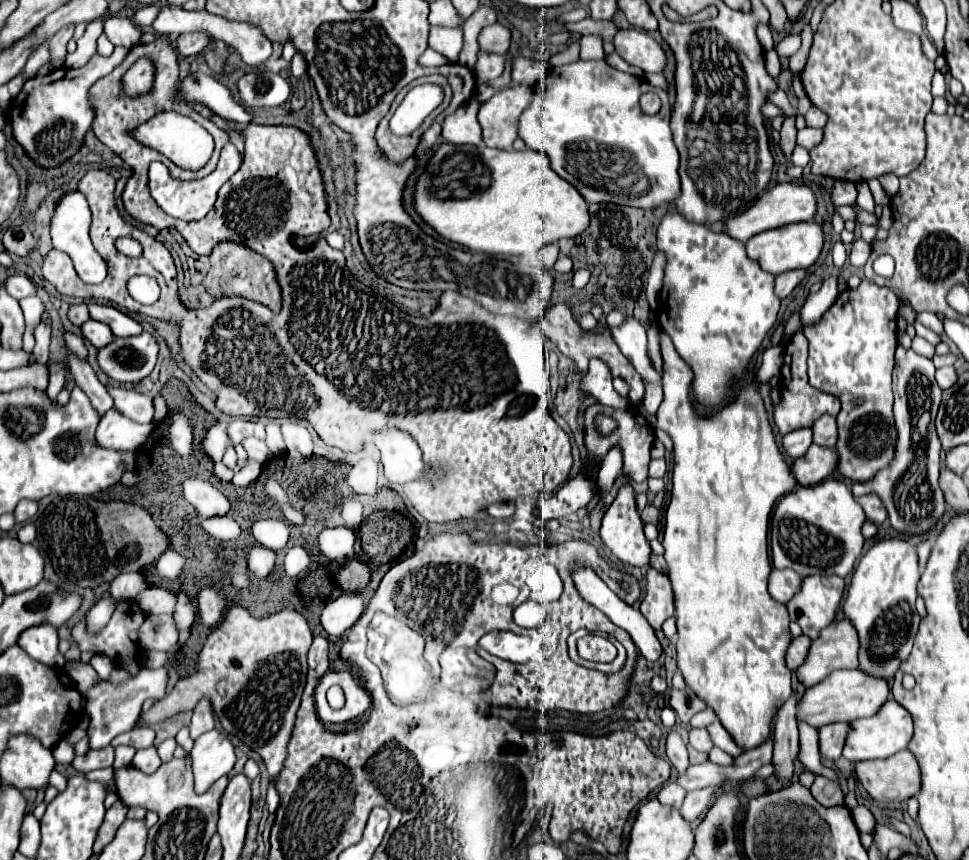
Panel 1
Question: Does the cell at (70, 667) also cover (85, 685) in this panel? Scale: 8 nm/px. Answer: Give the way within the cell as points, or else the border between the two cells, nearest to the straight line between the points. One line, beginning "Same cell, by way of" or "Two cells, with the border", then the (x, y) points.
Same cell, by way of (81, 675)

